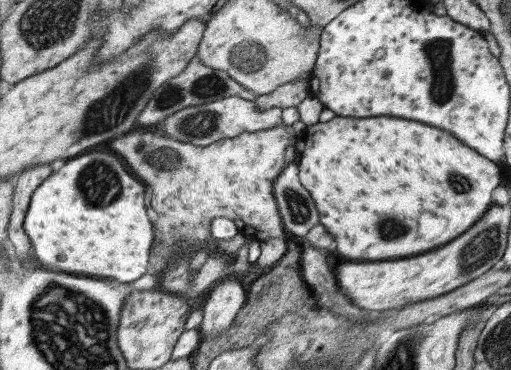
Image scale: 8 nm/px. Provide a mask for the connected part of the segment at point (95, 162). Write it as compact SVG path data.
M101 151L67 159L58 172L50 173L32 193L23 222L34 256L68 274L106 276L127 284L146 274L154 234L146 214L144 184L130 174L134 172L120 154Z

